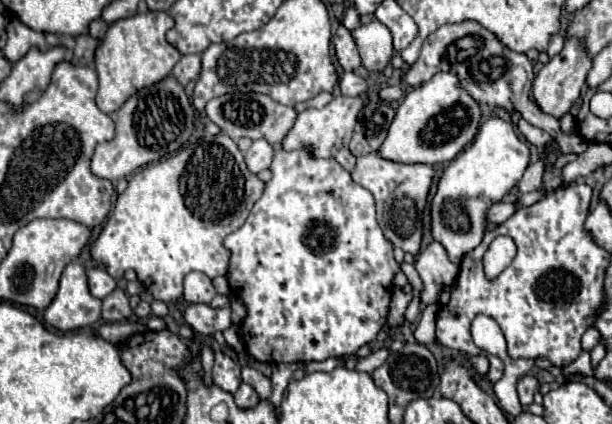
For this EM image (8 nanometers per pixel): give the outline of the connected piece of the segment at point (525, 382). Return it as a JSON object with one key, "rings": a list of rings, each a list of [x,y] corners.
{"rings":[[[524,376],[524,378],[520,378],[518,388],[522,388],[522,404],[530,404],[532,396],[540,388],[540,384],[538,384],[538,380],[534,376]]]}

